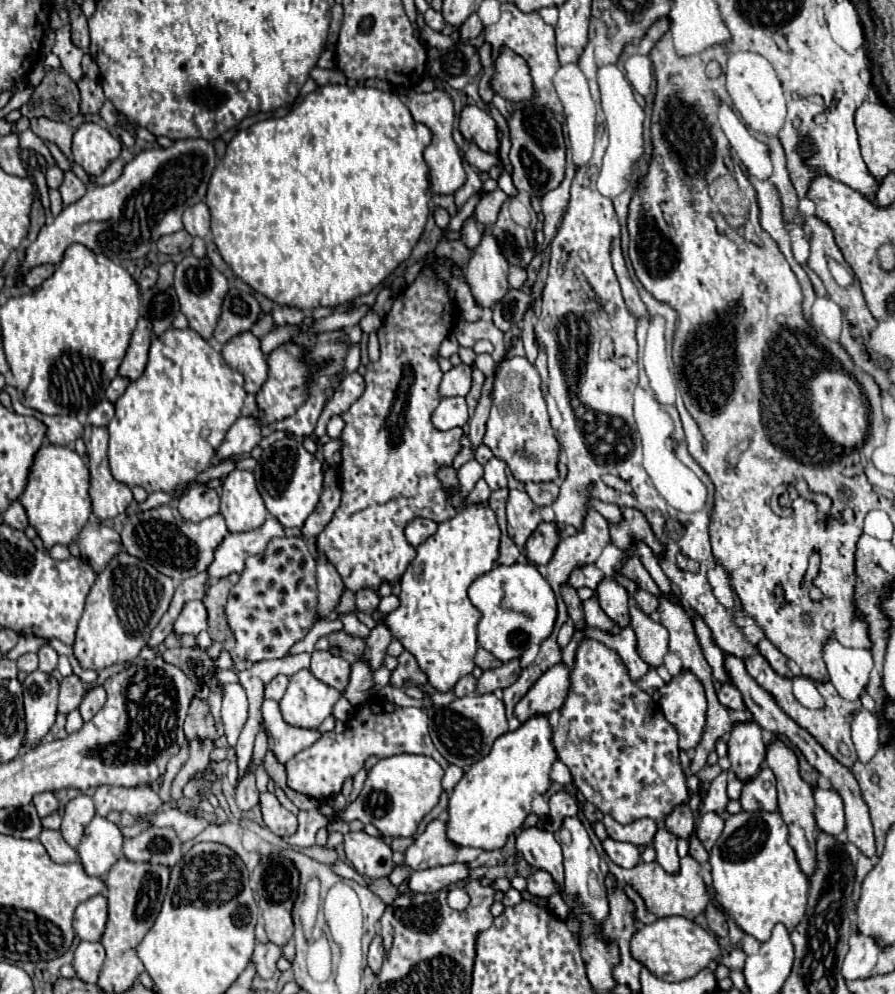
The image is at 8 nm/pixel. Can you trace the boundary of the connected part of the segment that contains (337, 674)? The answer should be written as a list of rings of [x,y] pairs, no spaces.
[[[313,652],[309,670],[315,678],[337,688],[343,694],[345,686],[349,684],[349,666],[351,662],[343,656],[335,656],[331,652]]]

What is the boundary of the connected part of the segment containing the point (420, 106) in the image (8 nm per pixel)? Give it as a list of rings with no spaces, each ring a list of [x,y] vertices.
[[[411,90],[407,96],[407,108],[411,110],[415,122],[425,124],[433,132],[433,140],[425,148],[425,162],[429,164],[429,170],[431,170],[433,192],[435,194],[453,194],[457,188],[461,188],[465,184],[465,170],[463,170],[463,160],[461,160],[459,148],[453,140],[455,112],[453,112],[451,96],[445,90],[433,90],[433,92],[425,92],[425,94]]]

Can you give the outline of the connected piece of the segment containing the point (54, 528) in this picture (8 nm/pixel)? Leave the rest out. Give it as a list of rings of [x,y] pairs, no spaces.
[[[45,444],[35,456],[33,470],[29,474],[27,488],[19,498],[23,504],[29,524],[37,530],[43,546],[51,550],[55,544],[69,546],[77,542],[79,532],[89,520],[91,498],[89,498],[89,470],[79,454],[67,446]]]

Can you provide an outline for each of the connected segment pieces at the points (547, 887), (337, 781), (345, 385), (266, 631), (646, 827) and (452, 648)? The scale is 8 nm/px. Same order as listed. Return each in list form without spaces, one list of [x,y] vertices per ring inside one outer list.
[[[535,870],[529,878],[527,878],[527,892],[531,892],[533,896],[551,896],[555,892],[559,892],[557,882],[553,882],[553,876],[545,870]]]
[[[393,706],[393,710],[389,712],[371,716],[361,728],[345,728],[343,734],[323,734],[313,746],[301,750],[297,756],[293,756],[285,764],[287,784],[291,790],[323,802],[325,798],[339,794],[343,782],[355,776],[363,768],[369,756],[387,758],[387,756],[395,756],[403,752],[431,756],[441,768],[449,766],[449,762],[437,752],[437,748],[431,742],[425,710]]]
[[[353,372],[349,376],[345,376],[337,390],[333,390],[333,396],[329,398],[329,404],[325,406],[319,422],[317,422],[317,428],[315,428],[315,434],[317,438],[325,436],[325,426],[329,422],[331,416],[337,416],[337,414],[343,414],[365,390],[365,382],[363,382],[363,376],[359,372]]]
[[[273,538],[265,552],[251,556],[245,562],[241,580],[229,594],[225,612],[235,632],[235,652],[241,660],[259,662],[285,658],[289,648],[317,622],[315,558],[309,554],[303,538]]]
[[[605,814],[603,824],[605,824],[609,838],[621,840],[621,842],[631,842],[635,846],[651,844],[653,836],[657,832],[657,824],[651,818],[639,818],[637,822],[631,822],[631,824],[619,824],[609,814]]]
[[[479,480],[473,492],[465,498],[467,506],[451,520],[439,524],[437,534],[427,538],[419,548],[417,556],[409,564],[409,570],[401,578],[401,594],[399,608],[393,614],[385,614],[385,626],[389,626],[395,640],[403,644],[407,652],[411,652],[419,664],[419,668],[427,674],[427,682],[439,690],[449,692],[457,680],[465,674],[471,674],[475,668],[475,652],[477,652],[477,622],[481,618],[479,610],[471,604],[467,596],[467,588],[477,576],[487,574],[499,558],[499,526],[493,510],[485,504],[489,498],[489,486]]]

